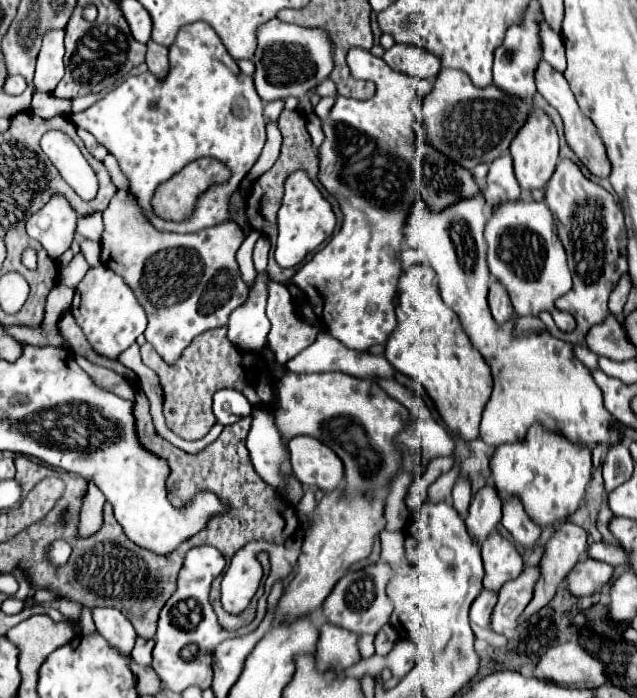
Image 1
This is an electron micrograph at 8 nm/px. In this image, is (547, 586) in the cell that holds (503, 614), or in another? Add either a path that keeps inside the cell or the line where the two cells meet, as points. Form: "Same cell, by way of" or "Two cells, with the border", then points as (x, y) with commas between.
Two cells, with the border (517, 626), (516, 623), (519, 616), (533, 599), (534, 587), (541, 575), (540, 564)

